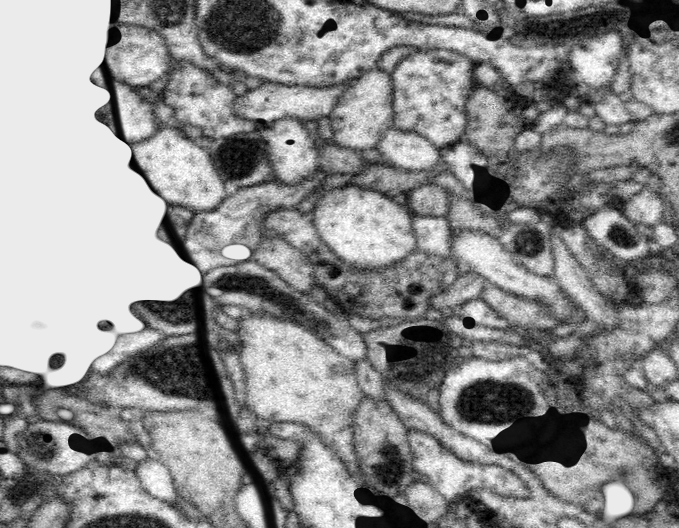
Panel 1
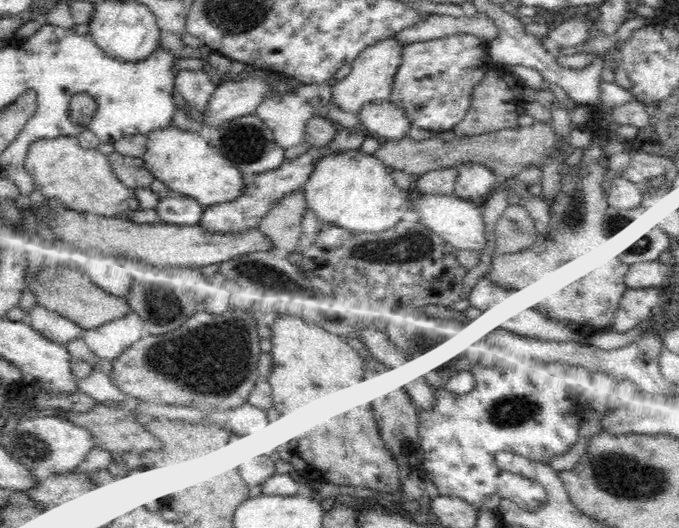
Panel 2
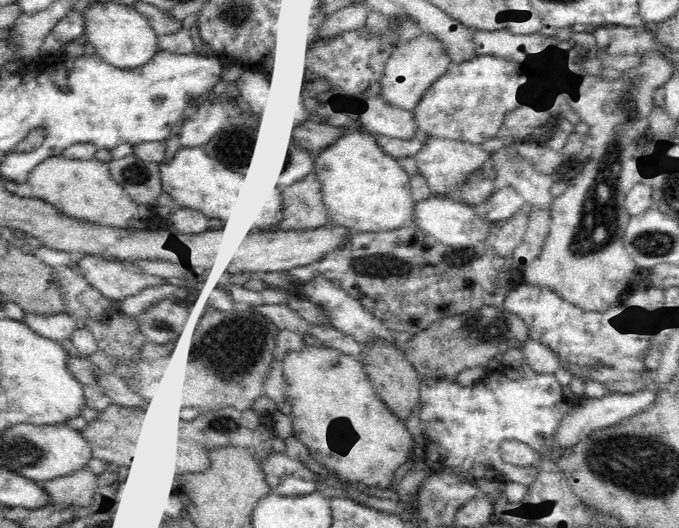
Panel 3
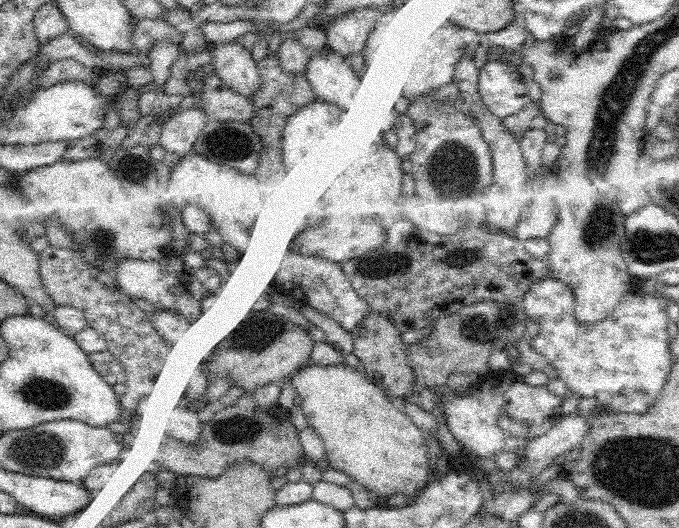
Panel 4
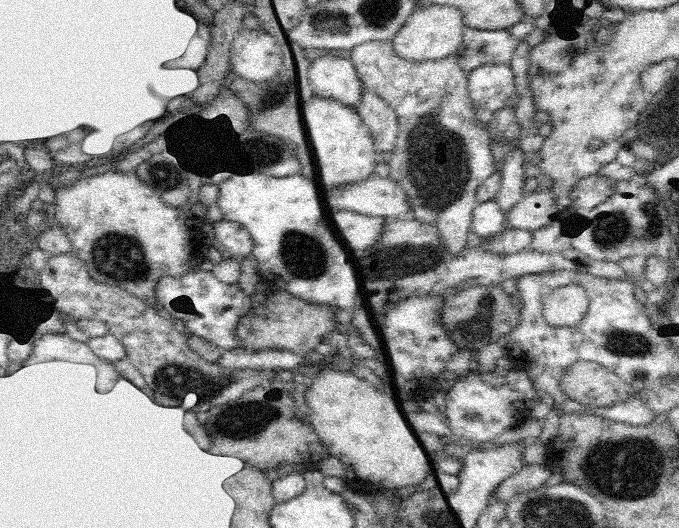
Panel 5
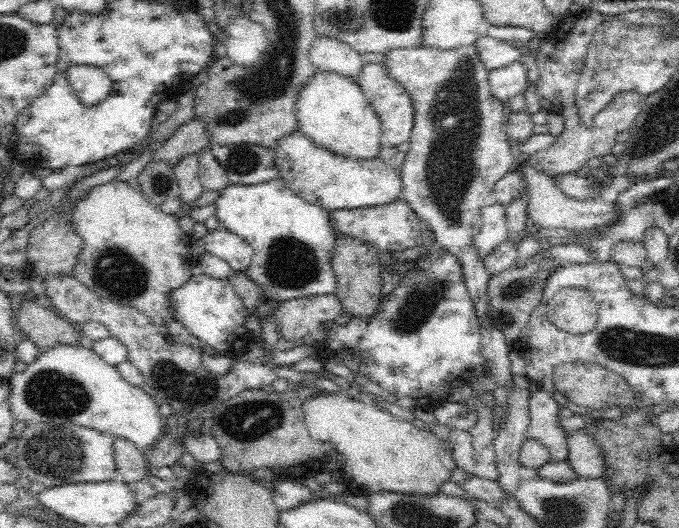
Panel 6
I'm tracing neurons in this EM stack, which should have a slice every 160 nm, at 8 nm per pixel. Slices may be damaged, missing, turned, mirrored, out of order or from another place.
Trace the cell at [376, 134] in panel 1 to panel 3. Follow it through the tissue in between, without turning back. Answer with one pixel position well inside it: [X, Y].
[413, 67]

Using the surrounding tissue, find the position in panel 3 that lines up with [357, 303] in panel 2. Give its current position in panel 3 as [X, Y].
[382, 314]

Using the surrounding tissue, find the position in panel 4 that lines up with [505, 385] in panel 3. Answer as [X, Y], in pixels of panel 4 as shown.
[507, 389]

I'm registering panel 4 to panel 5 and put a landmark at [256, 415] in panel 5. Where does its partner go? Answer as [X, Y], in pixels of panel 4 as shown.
[264, 425]

